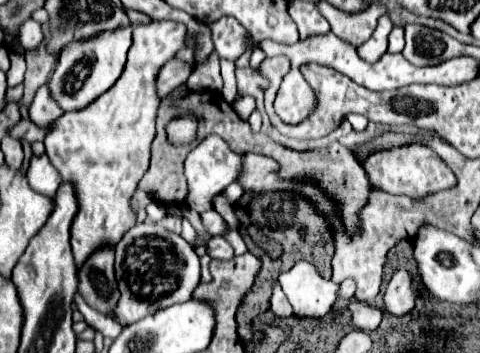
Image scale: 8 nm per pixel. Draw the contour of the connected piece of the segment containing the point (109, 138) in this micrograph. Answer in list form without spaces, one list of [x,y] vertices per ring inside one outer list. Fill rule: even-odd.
[[[152,21],[152,23],[148,23],[148,25],[134,25],[134,41],[132,41],[132,47],[130,47],[130,51],[128,51],[128,61],[126,61],[126,67],[124,67],[124,73],[120,75],[120,79],[118,79],[104,95],[100,95],[100,99],[92,101],[88,107],[84,107],[84,109],[80,109],[80,111],[64,113],[60,119],[56,119],[56,121],[52,123],[52,129],[50,129],[48,137],[44,139],[45,153],[52,165],[58,169],[58,173],[62,175],[62,181],[64,181],[64,183],[70,181],[70,183],[74,183],[74,187],[76,187],[80,211],[78,211],[78,215],[74,217],[74,223],[72,223],[72,239],[70,239],[70,243],[72,243],[72,251],[74,251],[74,259],[76,259],[78,269],[84,265],[84,261],[88,259],[88,255],[96,253],[98,249],[102,249],[102,247],[116,247],[116,243],[124,237],[124,233],[136,225],[136,211],[132,209],[130,199],[132,199],[134,191],[138,189],[138,183],[140,183],[142,175],[148,171],[148,165],[150,165],[150,143],[152,143],[152,139],[154,139],[154,135],[156,135],[154,125],[156,125],[156,113],[158,113],[158,107],[160,107],[160,97],[156,95],[156,75],[158,75],[158,71],[160,71],[160,67],[162,67],[164,63],[168,63],[180,49],[186,47],[184,35],[186,35],[186,25],[176,23],[176,21]]]

